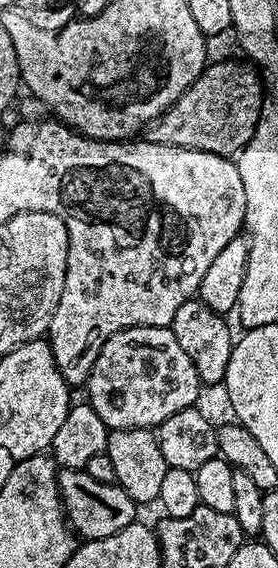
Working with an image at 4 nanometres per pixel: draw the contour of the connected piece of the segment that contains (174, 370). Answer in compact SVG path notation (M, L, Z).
M136 326L123 332L115 332L115 336L111 336L107 344L103 344L99 356L95 356L95 364L91 368L87 383L87 402L95 408L95 412L99 412L103 424L109 427L110 431L147 430L161 426L163 420L167 420L167 416L175 416L175 412L183 412L189 406L197 406L201 389L203 383L199 372L195 372L191 356L183 352L170 327Z

